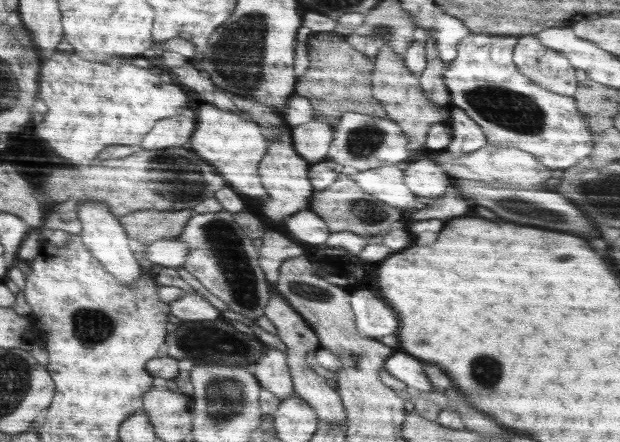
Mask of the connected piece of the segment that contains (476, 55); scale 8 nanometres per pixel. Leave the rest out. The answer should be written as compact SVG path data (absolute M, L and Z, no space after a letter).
M470 33L466 36L458 44L456 59L446 65L443 75L450 101L462 107L482 127L488 143L528 151L550 169L568 169L592 151L592 137L584 113L574 107L574 97L552 93L518 73L512 63L516 41L516 37L504 35Z

